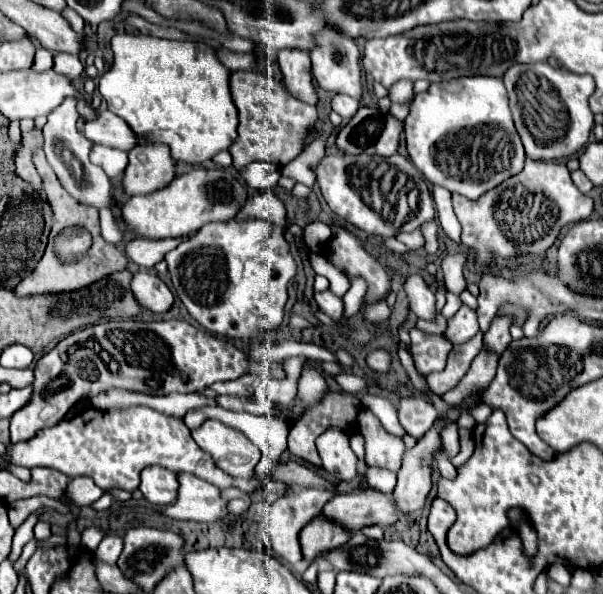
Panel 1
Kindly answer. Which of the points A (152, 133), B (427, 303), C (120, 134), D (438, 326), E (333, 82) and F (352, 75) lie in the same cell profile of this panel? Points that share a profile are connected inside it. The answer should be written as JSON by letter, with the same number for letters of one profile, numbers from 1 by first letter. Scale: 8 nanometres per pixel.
{"A":1,"B":2,"C":3,"D":4,"E":5,"F":5}

